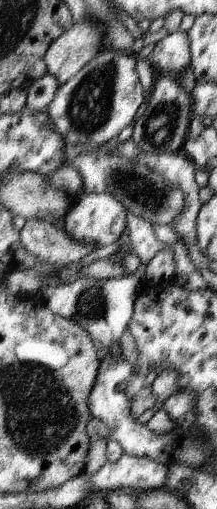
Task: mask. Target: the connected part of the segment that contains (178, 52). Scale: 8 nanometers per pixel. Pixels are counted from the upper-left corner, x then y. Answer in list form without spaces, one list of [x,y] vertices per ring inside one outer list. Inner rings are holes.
[[[184,32],[168,34],[155,43],[150,59],[164,73],[174,76],[191,67],[189,35]]]

